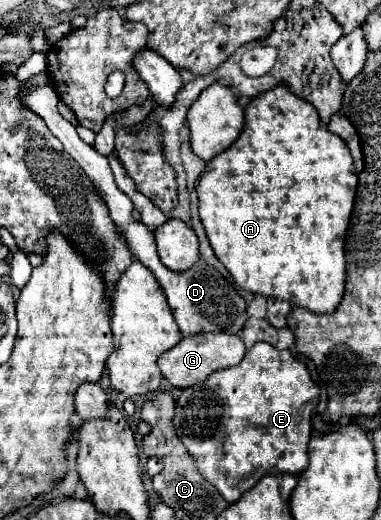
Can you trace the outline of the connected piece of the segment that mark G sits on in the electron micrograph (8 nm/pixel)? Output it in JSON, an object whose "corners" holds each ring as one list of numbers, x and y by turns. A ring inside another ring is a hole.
{"corners":[[198,333,198,335,184,337,176,347,162,353,158,359,158,365,160,365,164,379,172,387,184,389,184,387,194,387,196,383,204,383,204,379,208,375,212,375,212,371,220,371,220,369,228,369,228,367,238,365,242,361,244,353,246,353,246,347,238,335]]}

